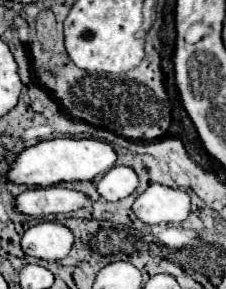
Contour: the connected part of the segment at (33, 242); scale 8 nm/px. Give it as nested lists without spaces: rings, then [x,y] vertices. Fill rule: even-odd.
[[[41,221],[25,231],[21,237],[21,247],[27,255],[55,261],[63,259],[75,243],[75,235],[69,227],[55,221]]]

